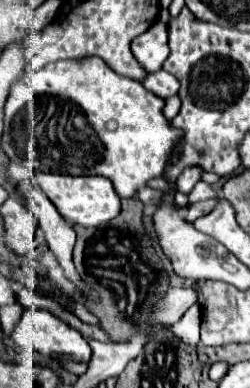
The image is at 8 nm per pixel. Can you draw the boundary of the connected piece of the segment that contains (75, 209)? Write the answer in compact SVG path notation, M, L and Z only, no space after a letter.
M32 171L34 179L46 193L46 197L54 203L58 213L64 219L70 219L78 225L100 225L108 223L120 213L120 197L116 195L112 183L100 175L94 177L72 177L72 175L56 175L56 173L40 173Z

